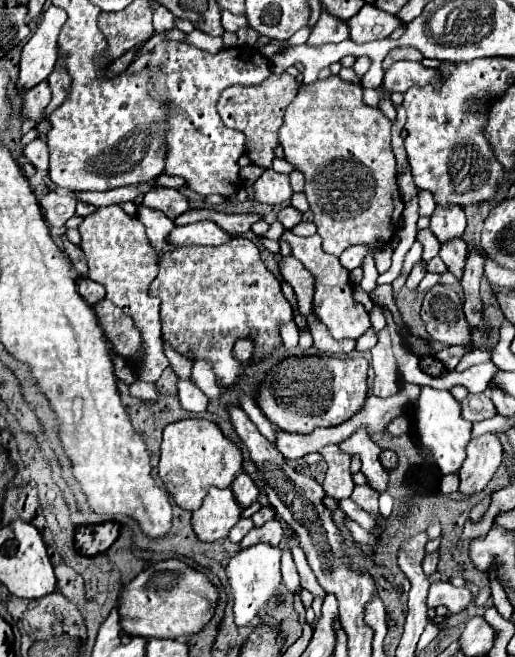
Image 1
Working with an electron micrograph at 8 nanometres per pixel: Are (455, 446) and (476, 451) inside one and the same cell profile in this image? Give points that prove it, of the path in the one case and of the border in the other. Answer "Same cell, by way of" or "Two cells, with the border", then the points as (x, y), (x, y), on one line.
Two cells, with the border (458, 474), (458, 471), (460, 470), (462, 463), (464, 463), (464, 459), (466, 459), (466, 447), (468, 446), (468, 443), (471, 441), (471, 438)

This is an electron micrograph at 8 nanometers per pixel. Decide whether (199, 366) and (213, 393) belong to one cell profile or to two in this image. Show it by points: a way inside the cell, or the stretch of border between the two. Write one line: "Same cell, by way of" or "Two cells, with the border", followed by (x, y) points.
Same cell, by way of (204, 381)

